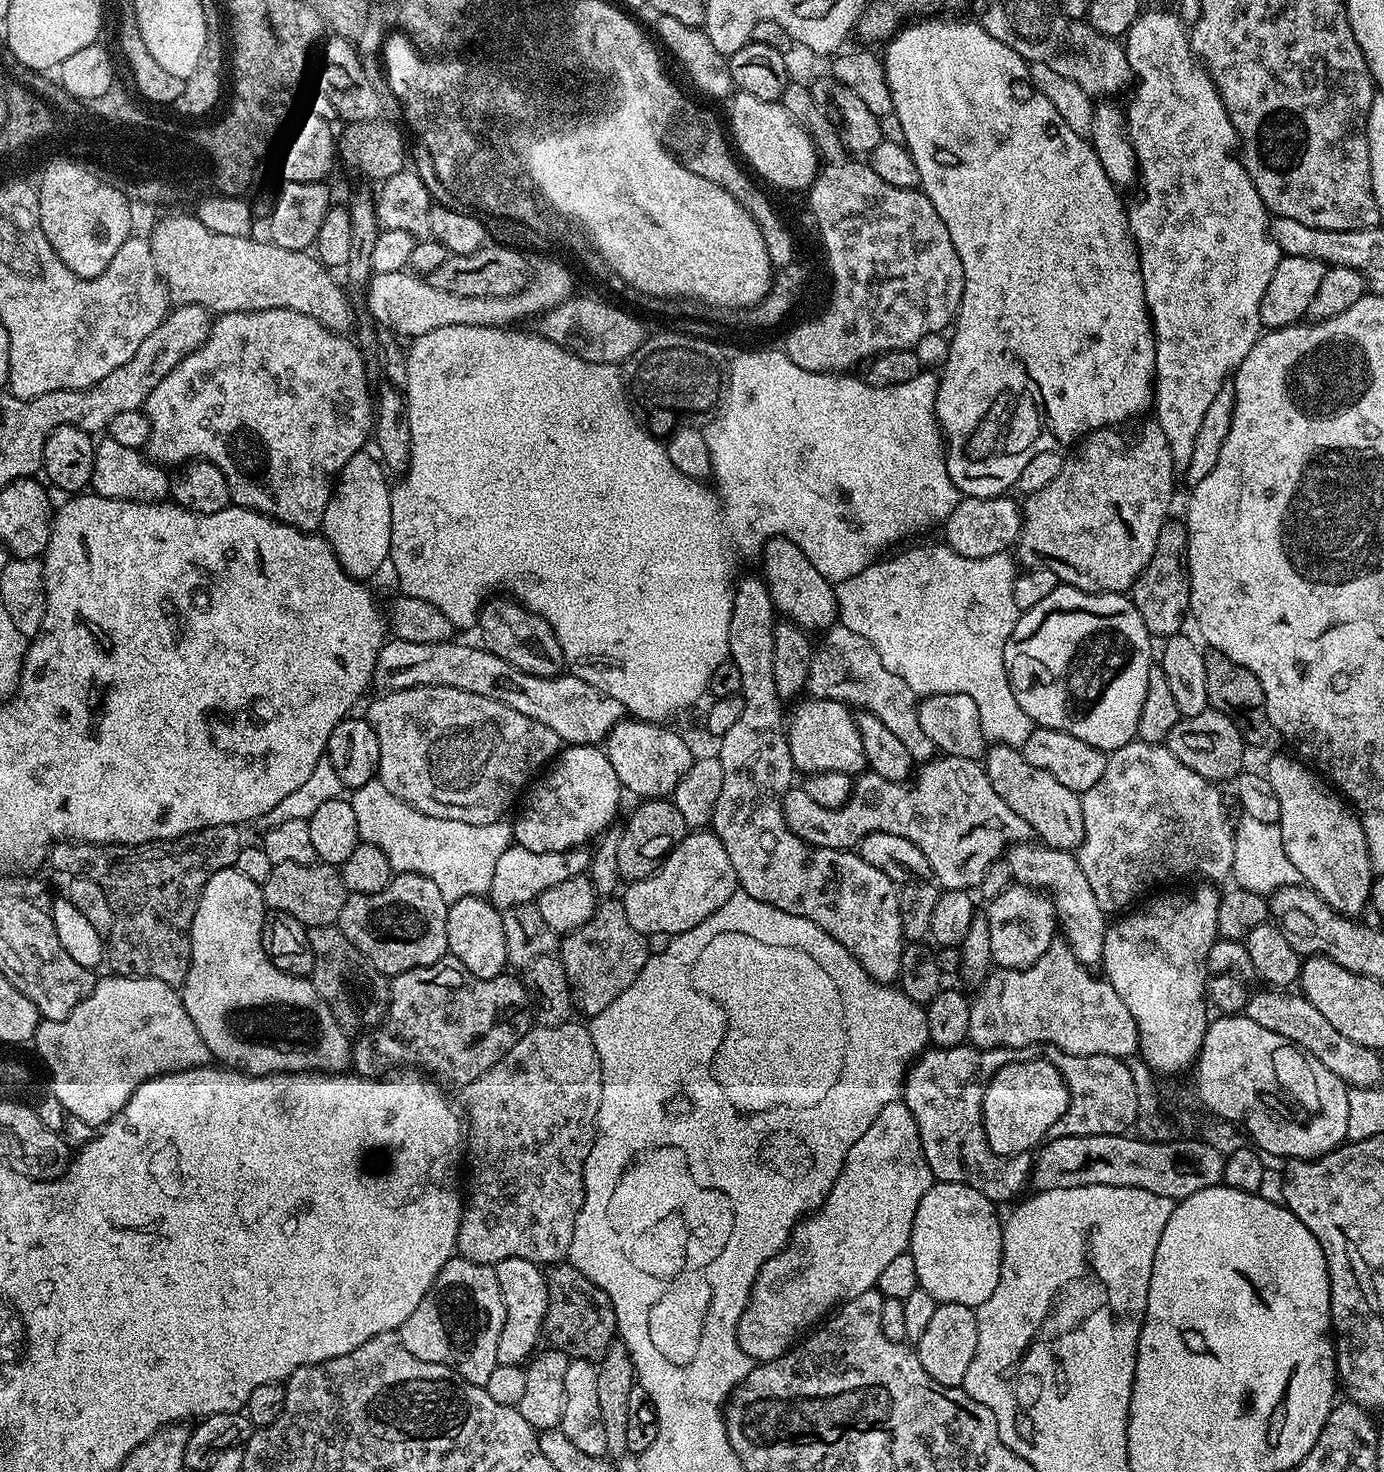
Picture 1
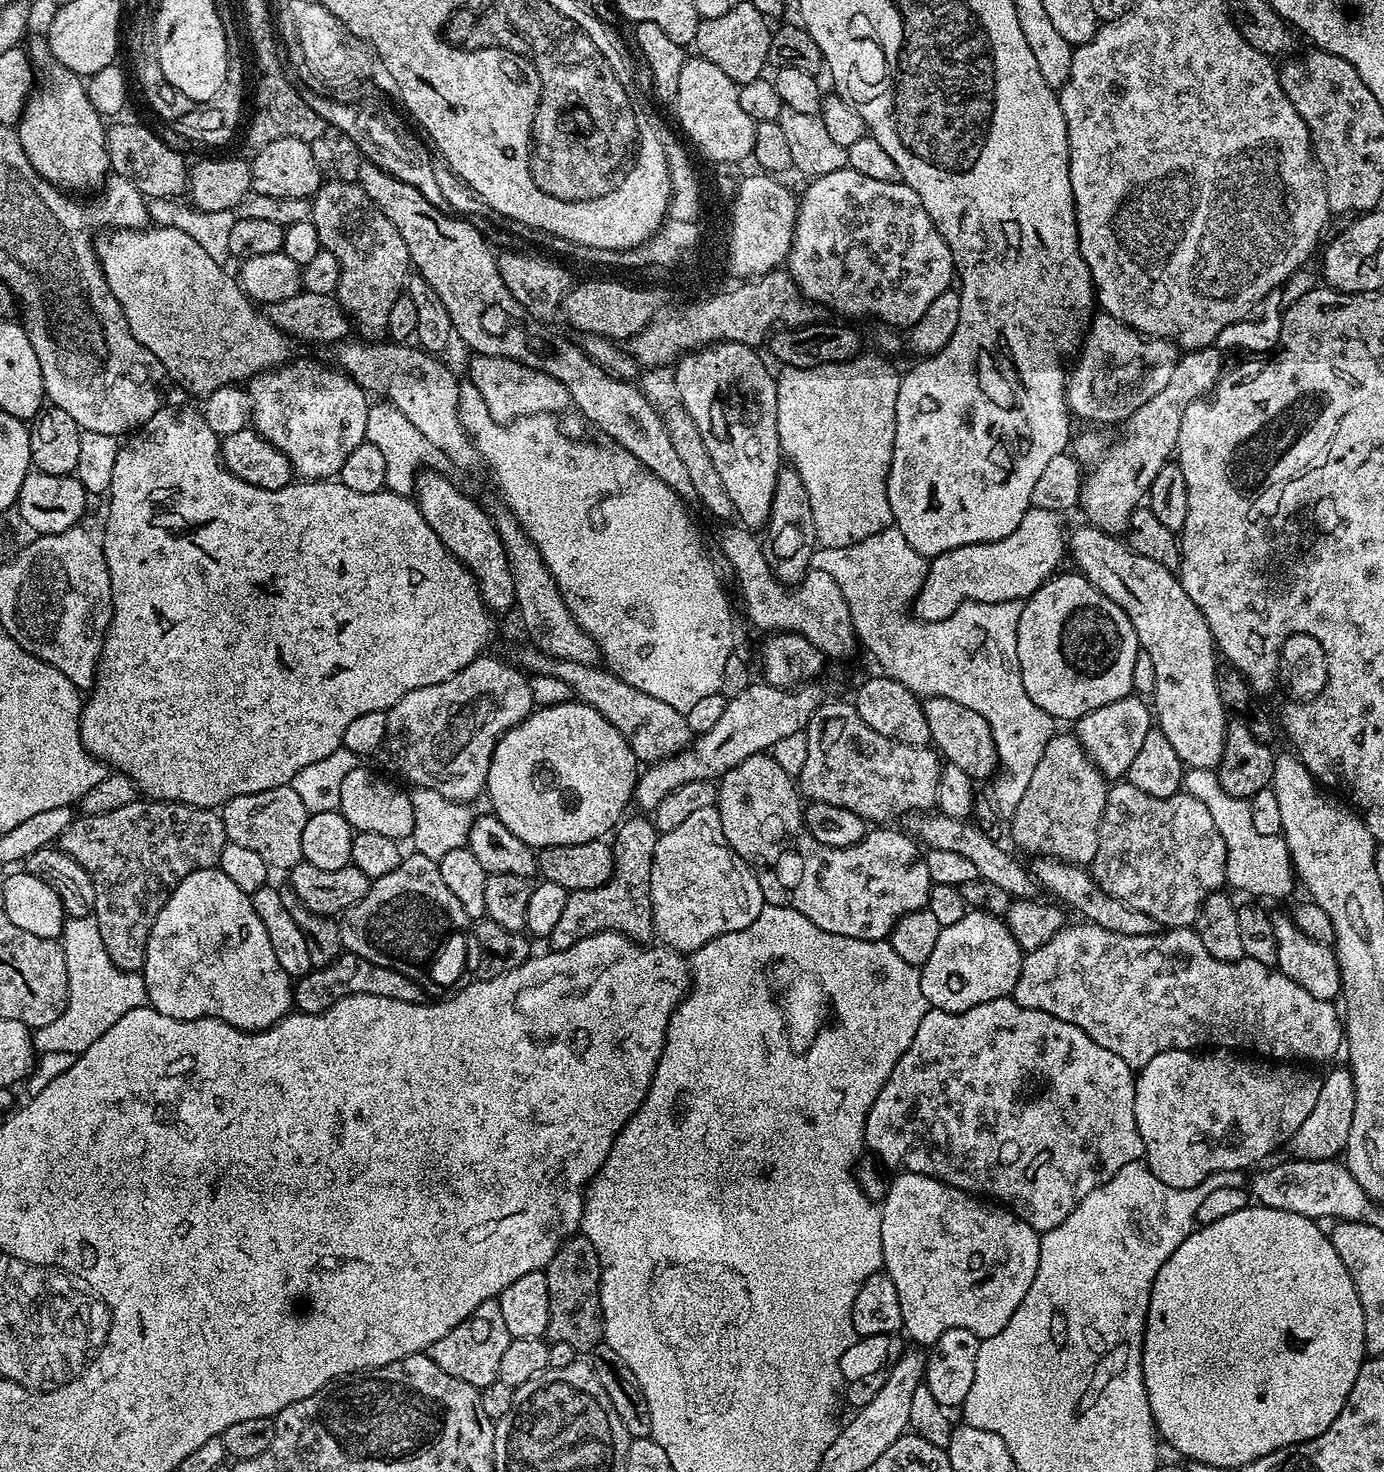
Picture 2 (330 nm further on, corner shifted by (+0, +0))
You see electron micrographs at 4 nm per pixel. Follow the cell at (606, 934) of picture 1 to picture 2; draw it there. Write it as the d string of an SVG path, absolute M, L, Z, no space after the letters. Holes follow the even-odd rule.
M640 814L635 815L629 815L615 829L616 840L611 841L614 858L612 877L597 888L568 894L566 906L562 909L562 915L558 917L558 923L546 937L547 943L552 943L549 945L553 949L569 948L574 946L574 942L599 932L620 932L629 942L635 942L640 946L647 945L653 939L650 870L654 862L654 846L658 833L651 819Z

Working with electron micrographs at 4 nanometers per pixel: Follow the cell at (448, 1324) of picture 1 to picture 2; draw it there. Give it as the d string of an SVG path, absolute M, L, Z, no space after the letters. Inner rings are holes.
M499 1310L481 1311L458 1322L450 1334L438 1338L426 1349L426 1354L446 1374L451 1374L453 1378L462 1378L462 1382L470 1382L470 1386L475 1388L485 1388L500 1379L498 1365L502 1362L502 1354L506 1346L510 1346L513 1337L510 1330L506 1330L506 1322L502 1322L502 1314Z

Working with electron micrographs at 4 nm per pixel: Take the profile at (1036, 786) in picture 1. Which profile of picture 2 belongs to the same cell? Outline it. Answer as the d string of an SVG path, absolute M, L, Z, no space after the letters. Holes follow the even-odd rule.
M929 696L923 701L923 705L935 751L947 763L966 770L966 774L973 781L979 782L984 779L987 781L997 771L998 761L996 743L990 734L990 726L986 718L982 718L982 714L974 710L966 710L966 706L958 706L958 702L950 702L950 698L941 696Z

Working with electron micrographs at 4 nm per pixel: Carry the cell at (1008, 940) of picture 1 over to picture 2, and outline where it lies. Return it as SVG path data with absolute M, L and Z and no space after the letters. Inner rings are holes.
M1057 731L1046 742L1046 750L1042 758L1038 758L1038 766L1034 766L1034 775L1030 778L1030 786L1026 786L1026 794L1022 794L1022 802L1010 813L1010 836L1024 852L1033 852L1036 858L1055 858L1067 864L1091 865L1098 854L1098 838L1100 837L1100 819L1106 810L1109 781L1096 769L1092 759L1084 752L1079 738L1071 731Z

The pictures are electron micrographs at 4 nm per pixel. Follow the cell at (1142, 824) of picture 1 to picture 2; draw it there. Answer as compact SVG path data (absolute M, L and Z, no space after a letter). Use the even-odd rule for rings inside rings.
M1116 782L1108 789L1106 810L1100 819L1098 854L1092 859L1090 871L1098 886L1118 902L1126 902L1142 914L1150 914L1157 925L1186 928L1196 923L1200 905L1211 892L1219 892L1226 884L1228 851L1210 818L1210 810L1198 798L1181 790L1170 798L1154 798L1127 782Z

